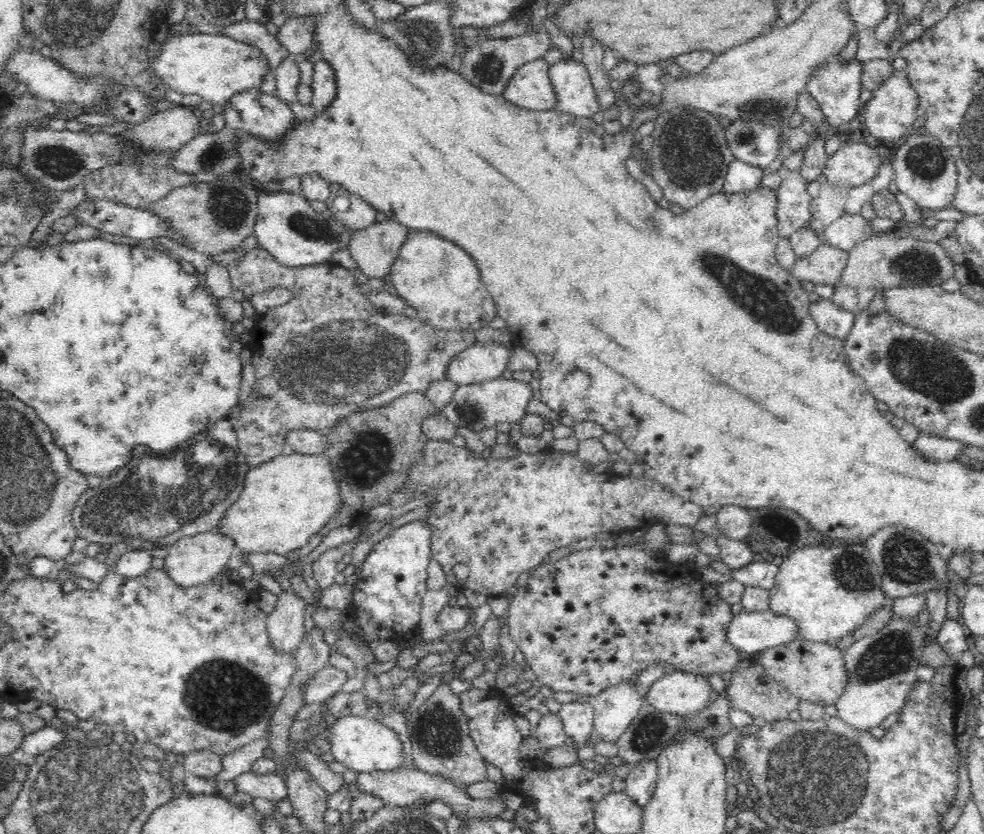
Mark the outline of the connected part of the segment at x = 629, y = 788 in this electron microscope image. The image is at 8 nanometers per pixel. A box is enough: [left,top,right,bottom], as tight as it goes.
[624,761,657,808]

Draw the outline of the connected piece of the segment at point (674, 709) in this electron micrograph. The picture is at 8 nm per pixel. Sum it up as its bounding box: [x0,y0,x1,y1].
[648,673,716,717]

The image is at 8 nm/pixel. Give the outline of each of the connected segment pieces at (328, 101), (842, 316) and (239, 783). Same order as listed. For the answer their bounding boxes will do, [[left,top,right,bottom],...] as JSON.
[[312,60,338,114],[809,298,855,341],[233,771,288,803]]

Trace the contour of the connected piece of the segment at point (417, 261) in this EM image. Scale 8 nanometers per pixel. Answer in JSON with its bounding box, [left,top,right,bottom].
[389,231,497,331]

